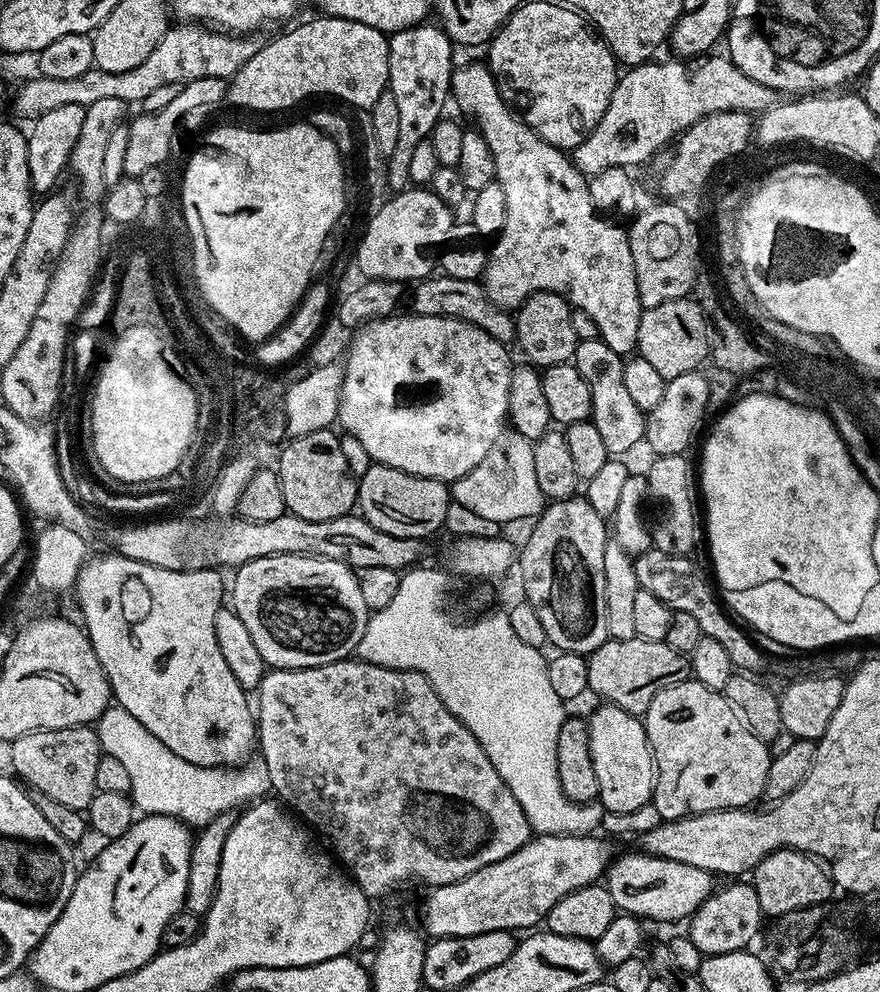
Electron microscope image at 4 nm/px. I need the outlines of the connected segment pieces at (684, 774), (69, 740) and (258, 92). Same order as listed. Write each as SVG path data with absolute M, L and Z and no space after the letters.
M685 678L666 686L658 694L654 694L654 702L650 702L650 706L644 712L642 717L644 722L643 739L648 740L648 744L652 747L651 763L654 765L654 783L652 786L652 798L650 801L651 807L656 807L656 812L661 821L666 820L681 820L683 816L691 816L698 812L717 812L723 808L746 808L757 803L756 799L760 800L764 795L764 787L766 786L767 771L770 769L770 764L773 760L773 753L768 753L769 745L759 739L748 728L747 724L741 719L740 713L732 706L732 704L724 696L723 692L715 692L706 686L702 686L702 682Z
M95 727L47 728L44 732L31 732L20 736L11 741L10 748L13 768L11 771L29 789L42 790L42 794L54 798L54 802L62 802L62 806L81 810L87 809L90 801L95 798L97 791L94 774L98 770L102 755Z
M317 15L315 19L264 43L262 50L227 81L227 103L236 108L249 108L252 112L280 112L283 108L294 107L307 96L337 96L353 104L356 110L371 110L388 87L388 36L374 30L374 26L362 26L362 22L350 22L346 18Z

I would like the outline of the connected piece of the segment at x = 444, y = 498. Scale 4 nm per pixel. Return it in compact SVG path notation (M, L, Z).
M373 463L366 474L358 480L358 512L378 530L386 534L394 534L402 538L418 540L429 538L448 520L448 507L453 507L454 501L449 485L442 480L422 478L414 474L406 474L394 466Z

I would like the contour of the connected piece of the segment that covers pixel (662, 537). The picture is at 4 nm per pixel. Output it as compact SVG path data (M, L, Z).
M687 455L656 456L646 469L646 475L648 488L656 488L656 496L664 496L664 500L668 500L668 516L664 516L664 524L656 528L652 547L666 554L691 557L692 551L702 544L702 504L698 499L698 468L688 459Z

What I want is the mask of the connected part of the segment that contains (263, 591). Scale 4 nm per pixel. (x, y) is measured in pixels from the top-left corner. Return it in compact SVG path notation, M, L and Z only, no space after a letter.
M274 554L266 558L254 558L250 562L240 565L239 568L235 569L233 576L236 577L230 580L230 607L232 611L238 614L238 618L242 618L242 623L246 626L246 630L250 630L250 638L253 640L255 648L258 649L258 654L262 654L264 663L269 669L313 668L314 666L326 666L330 662L347 660L355 653L358 642L362 642L362 634L366 634L370 613L366 606L366 601L362 598L362 590L358 590L358 575L342 562L334 562L317 556Z

